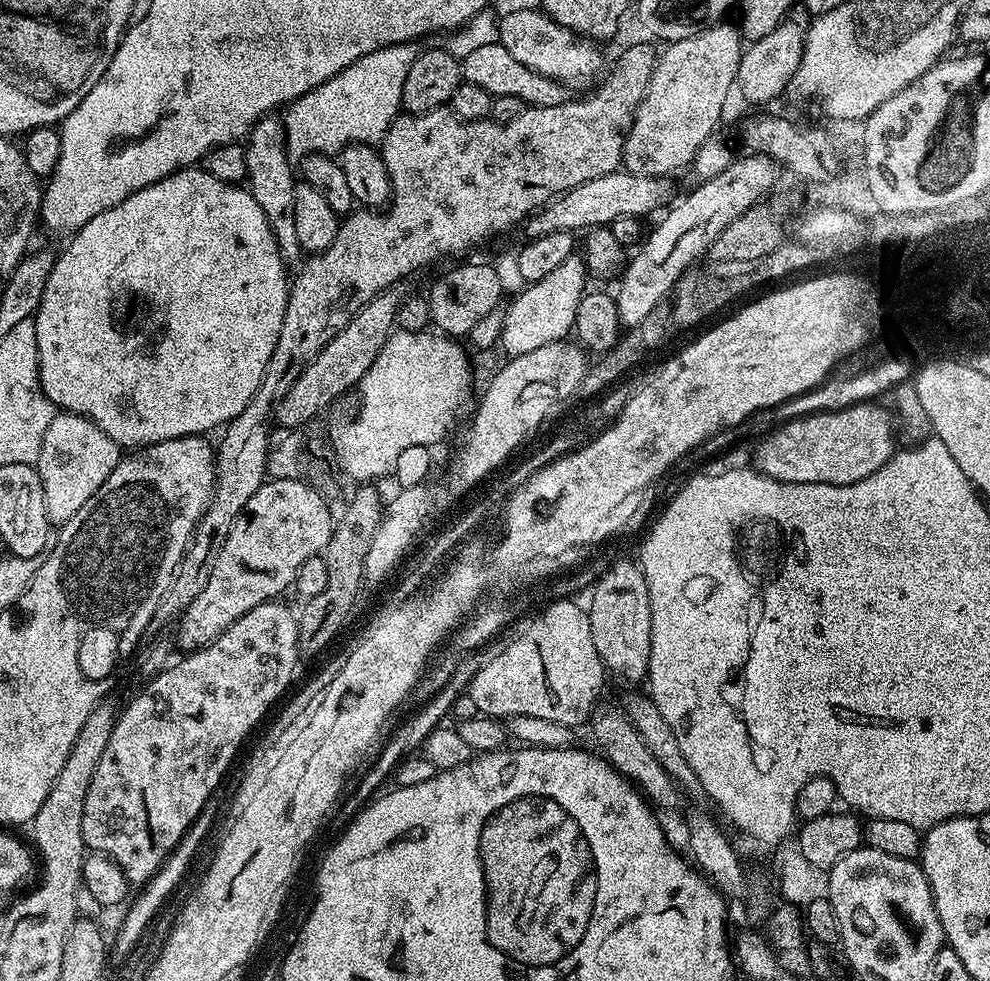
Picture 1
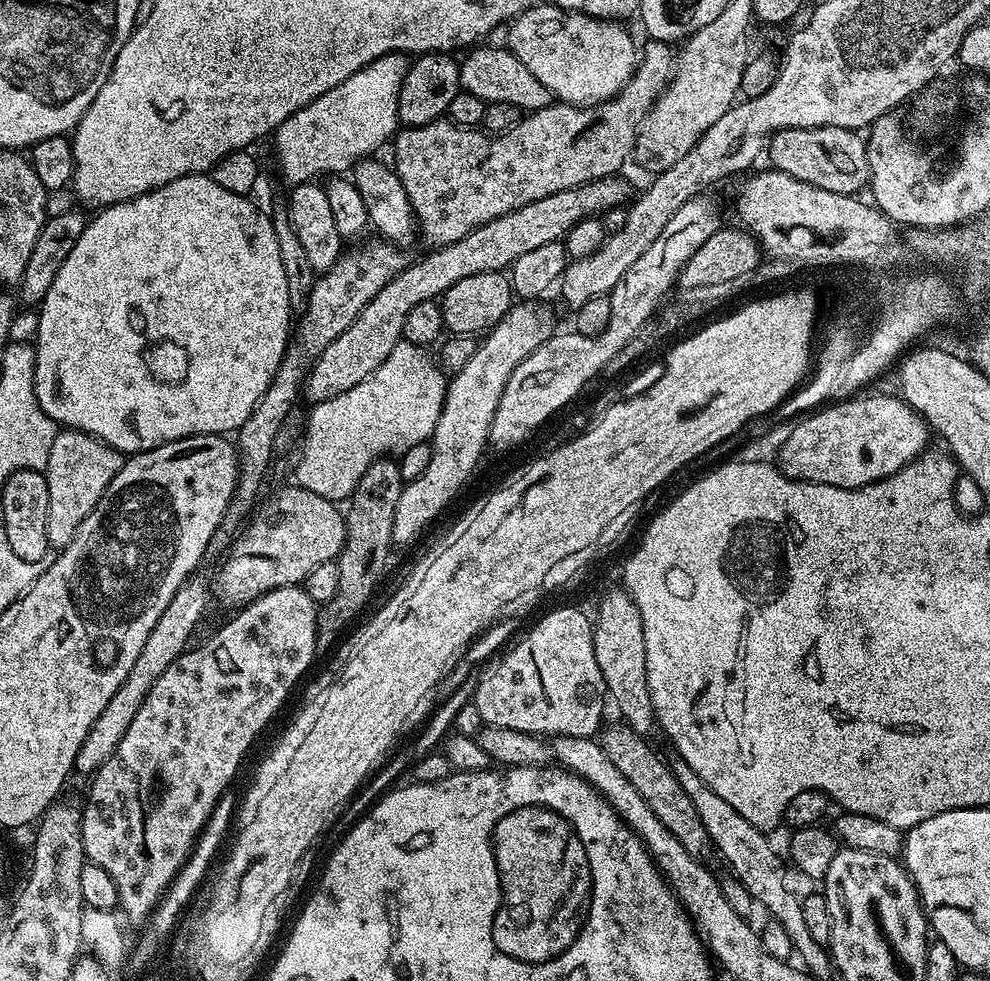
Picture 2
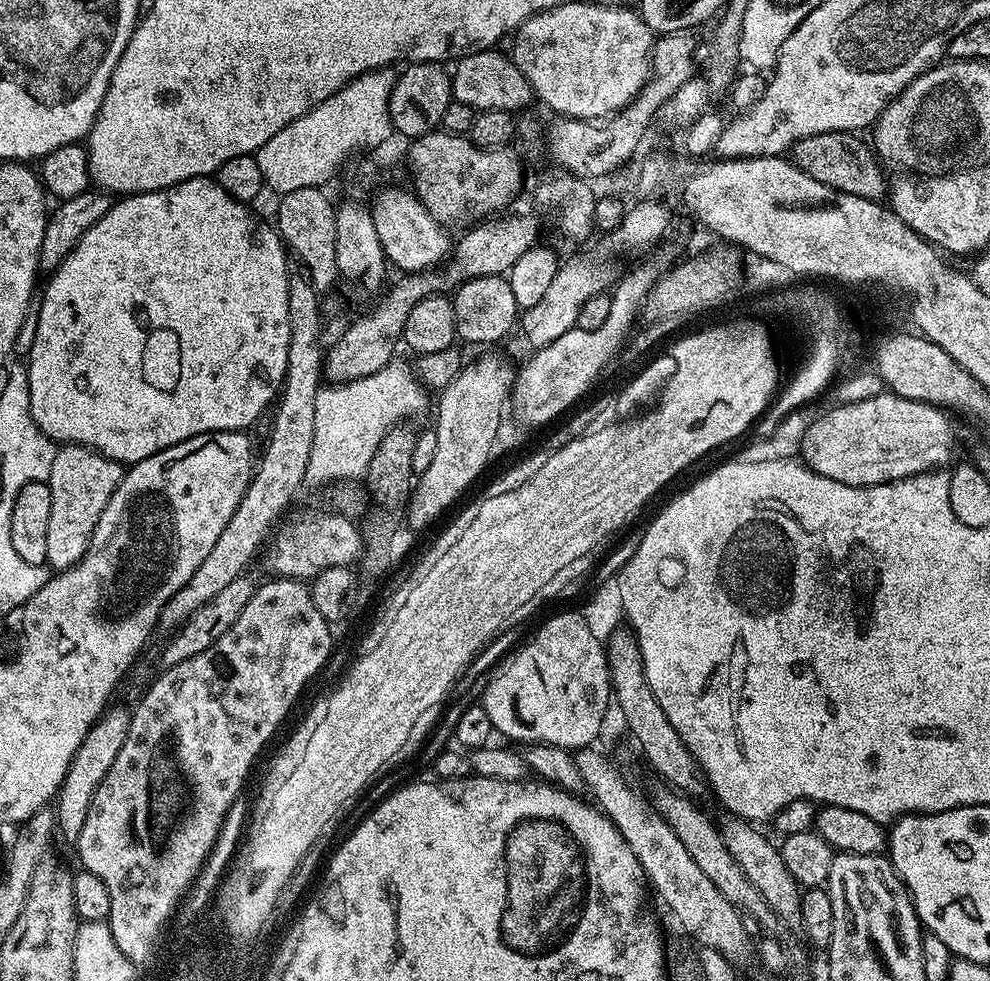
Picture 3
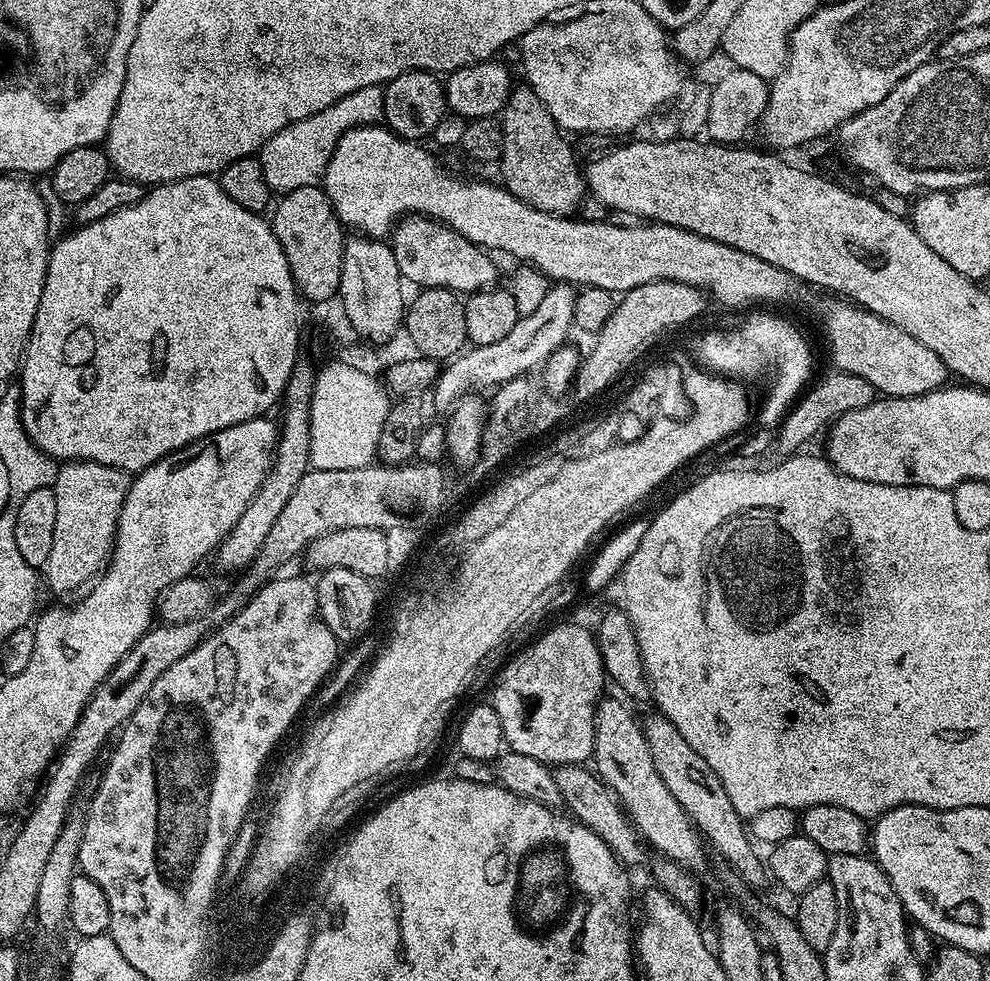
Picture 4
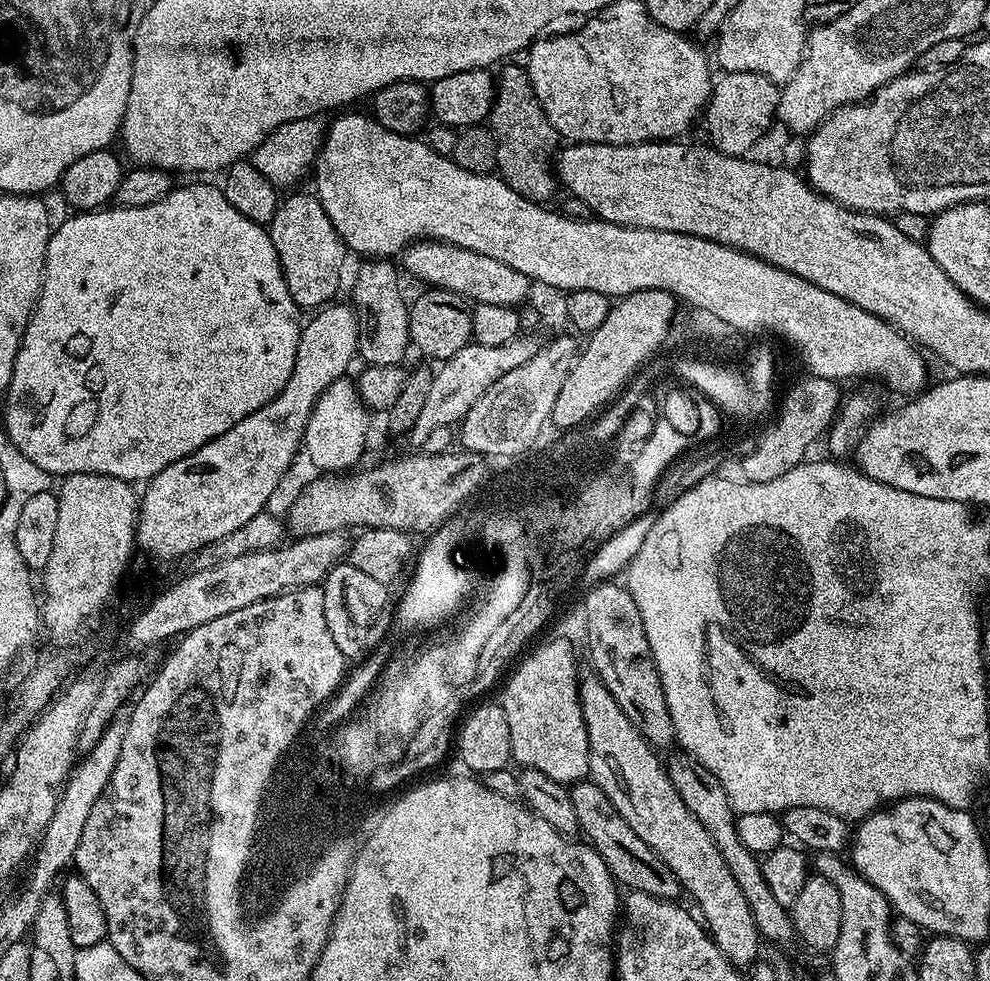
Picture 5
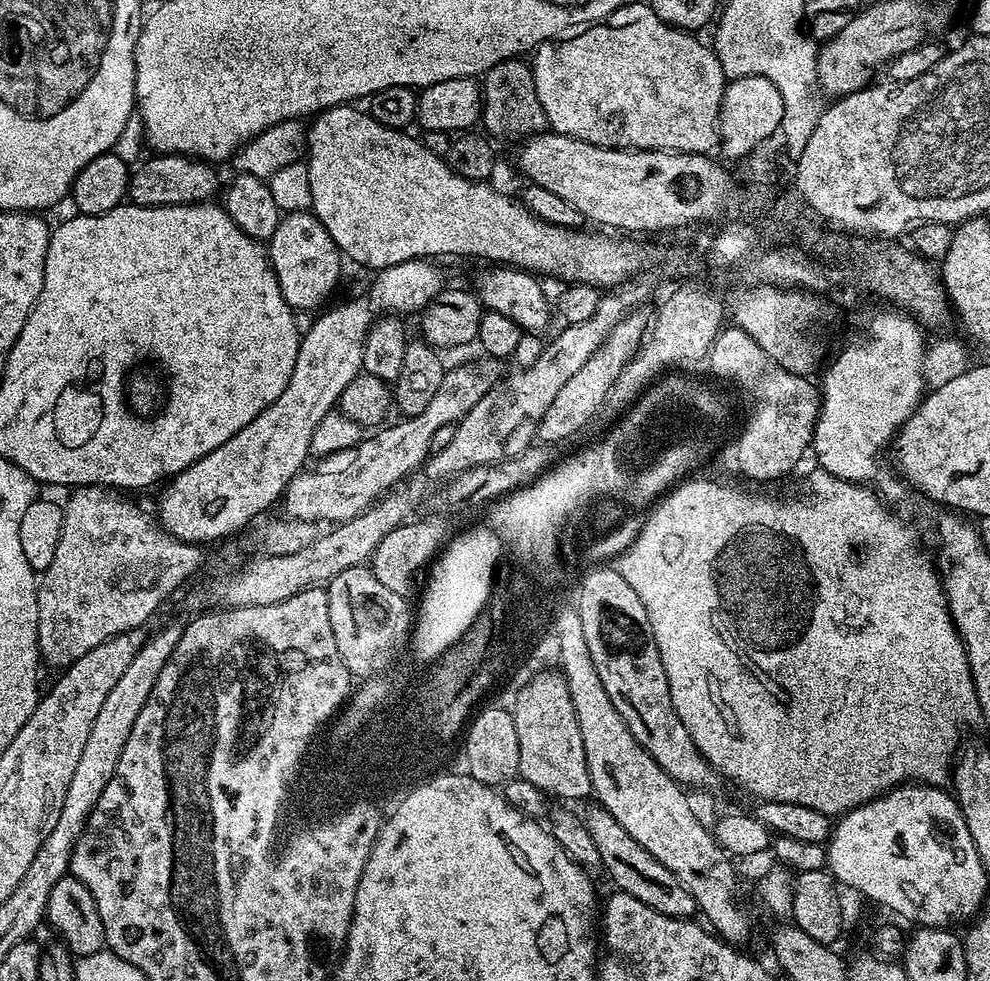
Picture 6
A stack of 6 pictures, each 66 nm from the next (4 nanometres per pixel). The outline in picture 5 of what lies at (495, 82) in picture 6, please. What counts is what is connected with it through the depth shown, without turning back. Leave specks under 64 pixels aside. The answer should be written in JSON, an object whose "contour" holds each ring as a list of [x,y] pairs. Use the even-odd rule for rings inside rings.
{"contour":[[[516,62],[505,63],[499,69],[500,76],[498,72],[495,77],[496,97],[492,103],[490,127],[496,136],[496,166],[499,175],[515,192],[528,200],[548,202],[558,189],[552,161],[558,148],[558,134],[550,118],[546,118],[546,110],[542,110],[538,94],[534,94],[527,67],[520,65],[519,68],[512,63]]]}

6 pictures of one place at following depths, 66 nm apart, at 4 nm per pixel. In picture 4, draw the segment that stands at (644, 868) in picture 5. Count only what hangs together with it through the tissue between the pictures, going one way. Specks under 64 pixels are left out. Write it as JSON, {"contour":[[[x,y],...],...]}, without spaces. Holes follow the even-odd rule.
{"contour":[[[562,764],[553,771],[552,777],[554,782],[558,782],[558,794],[562,794],[567,811],[579,823],[594,830],[594,834],[598,834],[598,838],[610,846],[621,864],[633,866],[643,862],[645,843],[638,839],[638,833],[627,813],[620,807],[616,795],[604,785],[591,767],[584,764]]]}

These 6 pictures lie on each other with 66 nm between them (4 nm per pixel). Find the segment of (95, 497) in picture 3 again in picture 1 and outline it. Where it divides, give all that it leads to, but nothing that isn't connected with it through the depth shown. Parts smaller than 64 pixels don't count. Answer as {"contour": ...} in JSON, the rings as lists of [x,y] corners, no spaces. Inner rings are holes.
{"contour":[[[57,411],[46,428],[46,438],[42,438],[38,461],[49,521],[59,526],[74,518],[74,514],[78,514],[78,510],[82,510],[82,506],[98,494],[102,482],[114,474],[121,455],[120,445],[114,443],[92,420],[73,412]]]}

